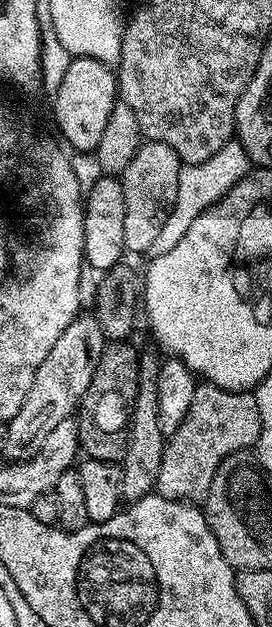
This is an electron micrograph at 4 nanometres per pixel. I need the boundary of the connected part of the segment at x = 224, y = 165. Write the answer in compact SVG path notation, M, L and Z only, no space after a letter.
M237 140L228 141L222 150L214 154L214 157L202 163L183 165L178 176L178 195L175 198L174 207L170 210L170 215L166 218L161 233L157 235L157 240L151 246L149 255L156 258L174 250L179 239L190 230L190 224L194 218L205 209L215 205L236 185L238 180L248 174L249 170L250 161L245 154L244 147Z

